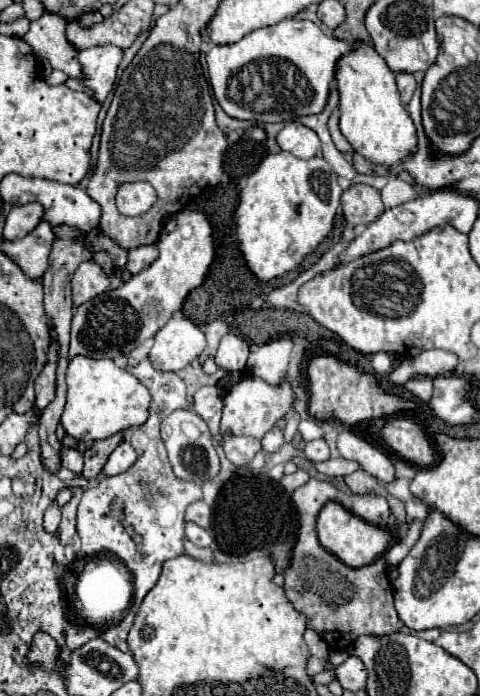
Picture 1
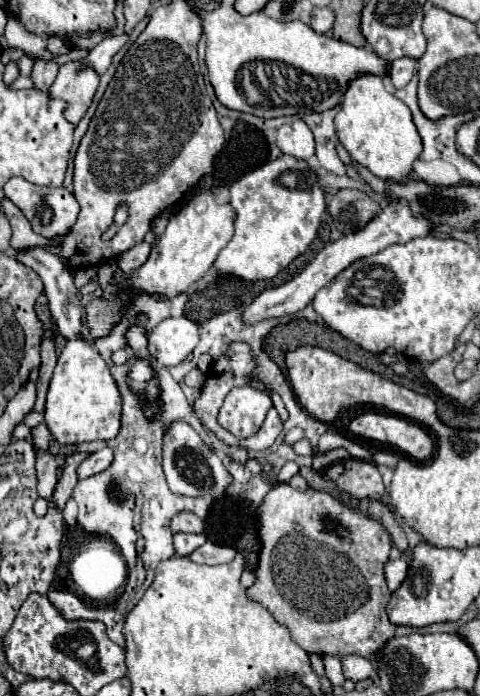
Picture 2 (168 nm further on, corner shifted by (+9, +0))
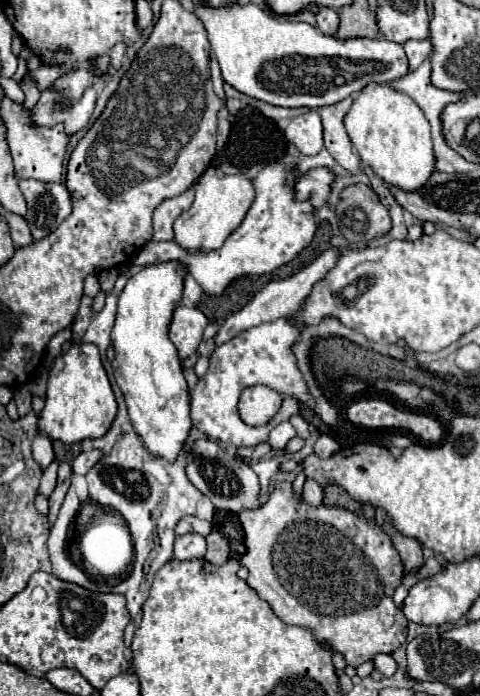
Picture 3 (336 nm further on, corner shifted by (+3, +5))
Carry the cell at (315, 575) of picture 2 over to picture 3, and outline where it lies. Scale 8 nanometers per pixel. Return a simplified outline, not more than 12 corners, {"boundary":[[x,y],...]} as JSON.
{"boundary":[[278,482],[248,584],[360,666],[406,642],[382,528]]}

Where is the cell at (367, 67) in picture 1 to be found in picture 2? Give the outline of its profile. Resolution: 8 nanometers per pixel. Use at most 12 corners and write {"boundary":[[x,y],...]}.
{"boundary":[[382,77],[348,83],[334,123],[352,161],[402,181],[422,151]]}

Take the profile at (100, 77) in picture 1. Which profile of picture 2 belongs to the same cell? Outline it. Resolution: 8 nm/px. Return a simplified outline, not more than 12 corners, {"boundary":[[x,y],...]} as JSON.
{"boundary":[[84,61],[60,67],[50,97],[68,103],[76,125],[88,111],[100,75]]}

